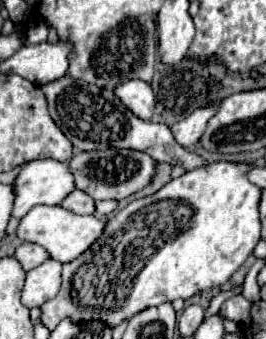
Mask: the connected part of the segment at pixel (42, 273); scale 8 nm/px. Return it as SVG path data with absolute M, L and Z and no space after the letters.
M45 260L41 266L27 272L21 302L27 308L41 306L45 300L57 296L59 286L61 286L61 262Z

